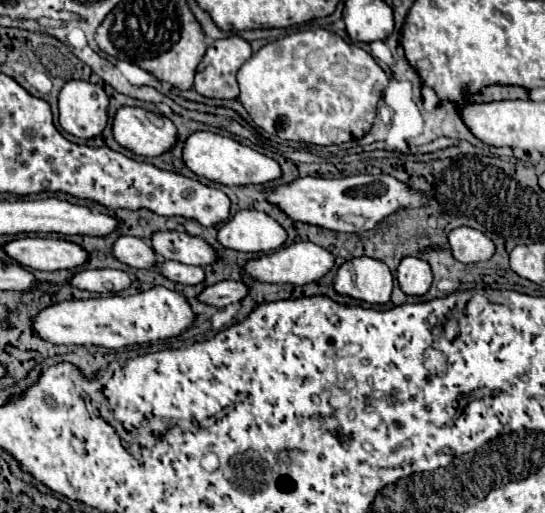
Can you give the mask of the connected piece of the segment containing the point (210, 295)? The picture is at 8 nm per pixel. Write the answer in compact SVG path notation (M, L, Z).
M220 281L212 287L206 287L200 295L200 301L210 303L214 307L226 307L242 301L250 291L250 285L242 281Z

